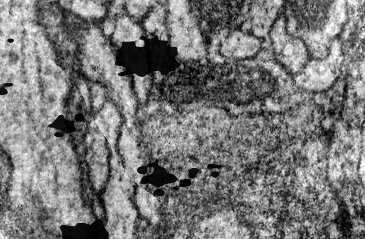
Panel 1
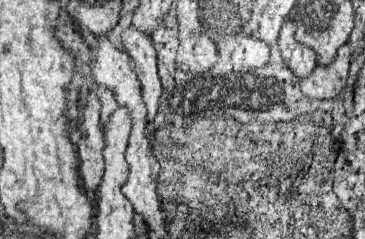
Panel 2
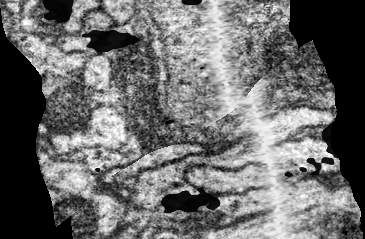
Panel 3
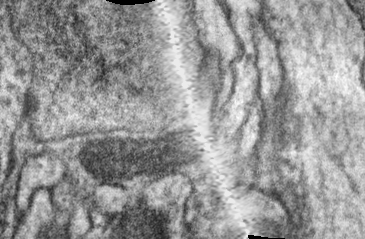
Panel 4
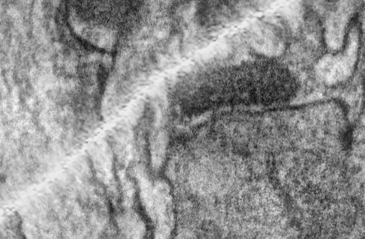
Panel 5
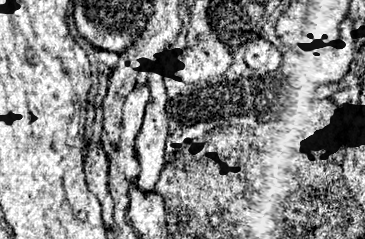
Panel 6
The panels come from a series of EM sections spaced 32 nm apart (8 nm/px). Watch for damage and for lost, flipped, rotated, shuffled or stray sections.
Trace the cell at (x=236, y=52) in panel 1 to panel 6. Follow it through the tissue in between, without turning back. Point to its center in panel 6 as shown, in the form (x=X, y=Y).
(x=261, y=56)

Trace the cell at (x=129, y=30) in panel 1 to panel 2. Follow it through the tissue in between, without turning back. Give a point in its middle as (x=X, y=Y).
(x=137, y=45)

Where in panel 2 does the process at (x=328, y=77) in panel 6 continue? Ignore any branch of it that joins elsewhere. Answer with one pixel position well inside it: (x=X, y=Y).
(x=326, y=83)

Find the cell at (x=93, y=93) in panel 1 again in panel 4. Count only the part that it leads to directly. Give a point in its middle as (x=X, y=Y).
(x=249, y=134)

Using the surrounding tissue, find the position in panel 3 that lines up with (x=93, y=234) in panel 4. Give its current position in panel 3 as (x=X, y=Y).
(x=58, y=57)

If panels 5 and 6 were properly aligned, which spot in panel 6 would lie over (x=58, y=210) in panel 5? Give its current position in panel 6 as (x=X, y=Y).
(x=51, y=224)

